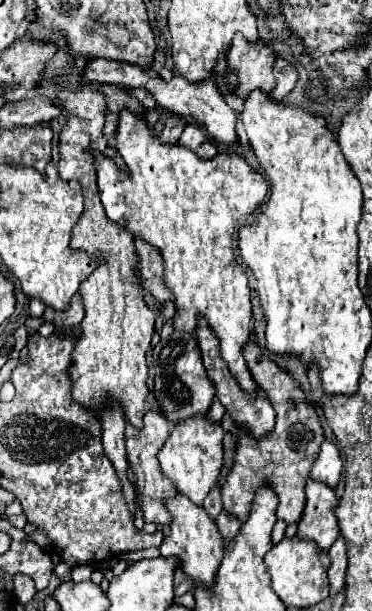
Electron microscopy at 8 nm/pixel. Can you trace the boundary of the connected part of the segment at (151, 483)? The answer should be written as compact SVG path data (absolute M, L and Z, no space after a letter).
M150 410L144 416L144 426L136 430L134 426L126 426L126 452L128 452L128 462L132 464L138 480L138 492L142 500L142 510L144 510L144 520L154 522L154 524L170 524L170 514L164 508L164 500L172 498L176 494L176 488L168 478L164 478L164 472L160 470L158 462L158 452L162 448L162 442L168 438L172 424L166 422L162 410Z

